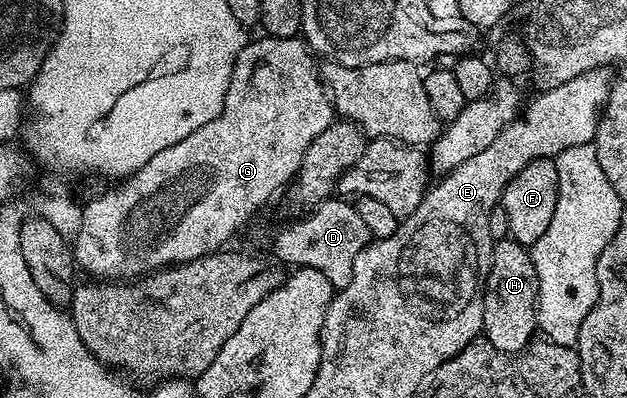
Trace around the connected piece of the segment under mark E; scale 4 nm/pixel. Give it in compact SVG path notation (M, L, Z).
M590 70L581 76L575 76L573 80L565 80L565 84L556 86L548 85L544 94L539 94L531 103L526 103L525 113L514 118L509 125L489 144L489 148L477 152L477 156L472 156L470 160L465 160L465 164L457 164L457 168L450 170L444 175L439 183L432 185L428 189L423 202L415 211L419 218L427 222L427 218L443 218L443 222L467 222L471 230L479 230L490 239L489 216L495 206L500 205L503 197L503 189L525 168L525 164L533 164L533 160L542 158L555 159L565 148L577 148L578 146L589 146L594 143L595 129L599 127L599 117L603 115L603 105L607 102L607 97L611 95L611 82L607 78L608 71Z

